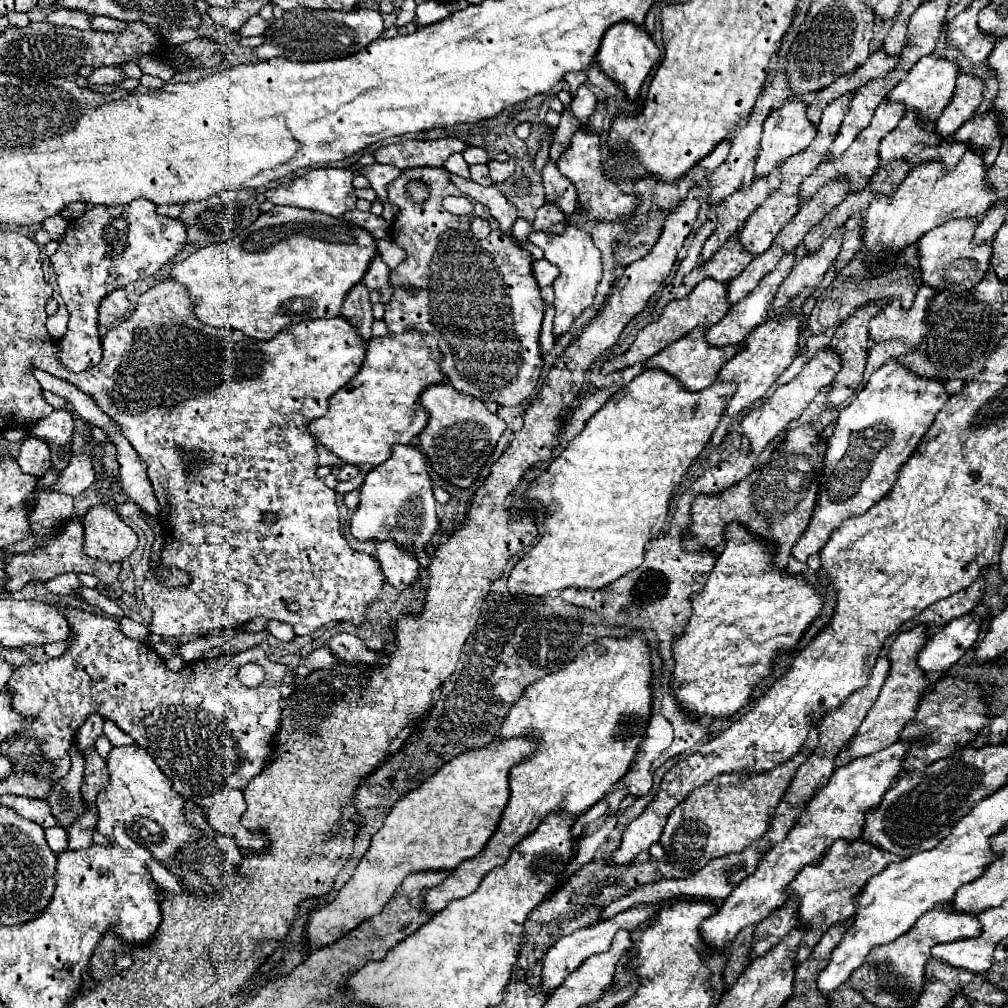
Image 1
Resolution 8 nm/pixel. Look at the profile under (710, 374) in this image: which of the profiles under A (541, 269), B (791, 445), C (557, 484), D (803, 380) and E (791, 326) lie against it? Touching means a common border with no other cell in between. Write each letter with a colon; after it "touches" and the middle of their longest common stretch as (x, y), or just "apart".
A: apart
B: apart
C: touches (679, 381)
D: apart
E: touches (727, 361)

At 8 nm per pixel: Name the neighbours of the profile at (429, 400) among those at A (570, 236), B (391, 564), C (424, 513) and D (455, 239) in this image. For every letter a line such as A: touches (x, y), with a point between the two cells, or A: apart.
A: apart
B: apart
C: touches (424, 453)
D: touches (463, 392)

